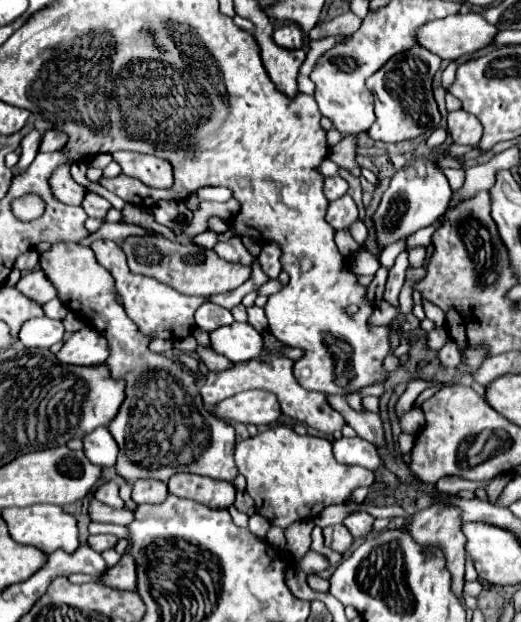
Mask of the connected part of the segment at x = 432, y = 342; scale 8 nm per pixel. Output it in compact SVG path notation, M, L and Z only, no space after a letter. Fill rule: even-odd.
M443 320L437 324L437 328L435 328L433 332L429 332L429 334L427 334L429 348L433 348L433 350L443 348L443 346L445 346L449 340L451 340L451 338L447 336L447 326L445 326L445 322L443 322Z

